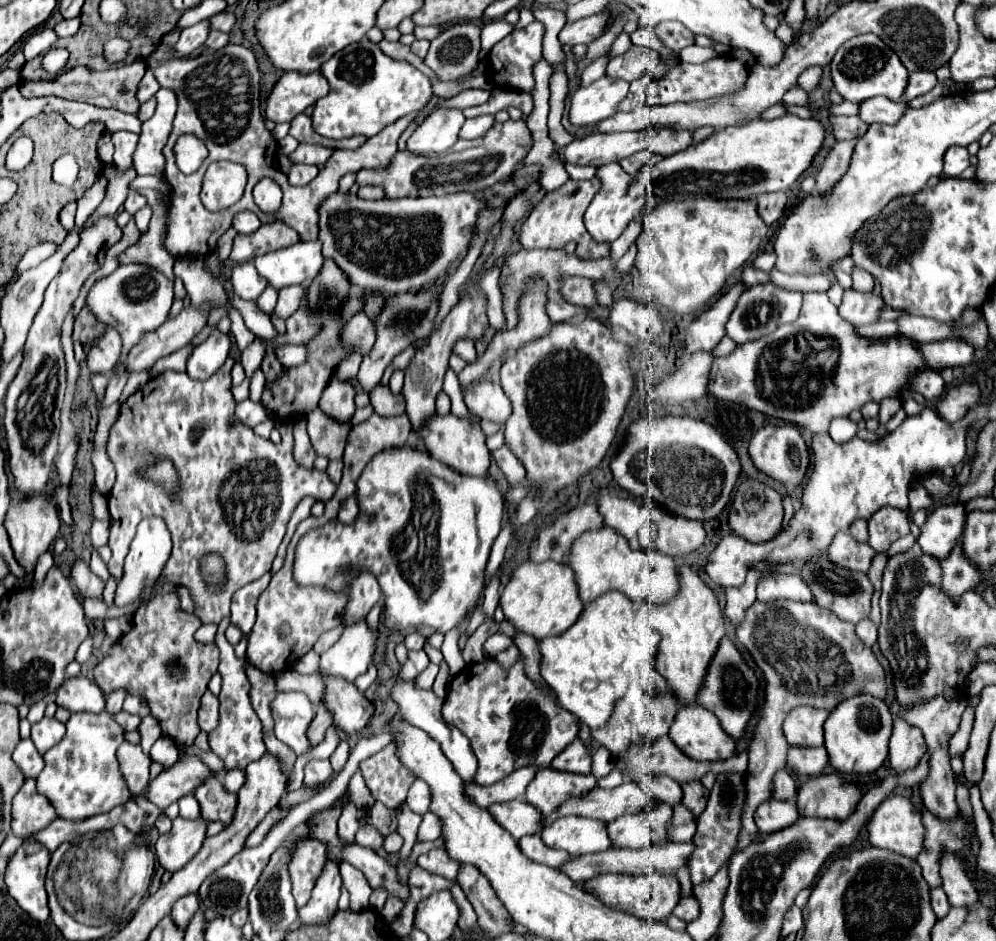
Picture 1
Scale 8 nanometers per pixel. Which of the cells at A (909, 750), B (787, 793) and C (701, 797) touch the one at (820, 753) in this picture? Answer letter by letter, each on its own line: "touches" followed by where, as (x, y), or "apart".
A: apart
B: touches (792, 773)
C: apart

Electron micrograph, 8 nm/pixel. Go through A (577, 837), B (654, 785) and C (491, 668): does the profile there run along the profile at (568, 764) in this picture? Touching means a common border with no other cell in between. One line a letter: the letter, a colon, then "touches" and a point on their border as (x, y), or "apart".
A: apart
B: apart
C: touches (563, 750)

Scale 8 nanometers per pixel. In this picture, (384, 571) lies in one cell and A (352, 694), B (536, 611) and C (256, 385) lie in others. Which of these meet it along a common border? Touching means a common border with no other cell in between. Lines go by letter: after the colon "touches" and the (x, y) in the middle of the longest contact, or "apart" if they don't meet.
A: apart
B: apart
C: apart

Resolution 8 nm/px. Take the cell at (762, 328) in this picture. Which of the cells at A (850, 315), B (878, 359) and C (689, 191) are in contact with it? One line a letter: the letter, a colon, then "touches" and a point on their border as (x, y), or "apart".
A: apart
B: touches (759, 338)
C: apart

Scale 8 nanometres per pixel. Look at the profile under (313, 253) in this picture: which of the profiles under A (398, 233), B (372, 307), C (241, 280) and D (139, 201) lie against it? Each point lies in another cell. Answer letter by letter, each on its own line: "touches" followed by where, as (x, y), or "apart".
A: touches (321, 247)
B: apart
C: touches (259, 273)
D: apart

